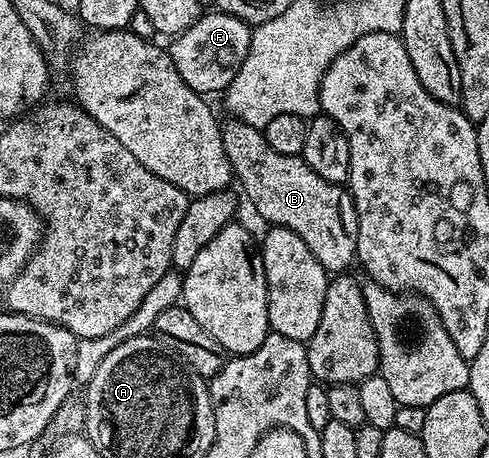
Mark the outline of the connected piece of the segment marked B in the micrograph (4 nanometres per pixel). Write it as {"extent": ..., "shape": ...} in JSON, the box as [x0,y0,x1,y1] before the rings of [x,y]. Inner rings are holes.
{"extent":[221,119,359,274],"shape":[[[229,119],[226,122],[221,125],[223,151],[227,151],[227,159],[233,168],[236,184],[238,186],[241,184],[245,188],[245,193],[249,196],[254,211],[263,220],[270,221],[268,223],[270,226],[295,231],[295,235],[299,235],[299,239],[307,243],[311,255],[319,259],[326,273],[344,274],[348,270],[345,268],[351,263],[354,264],[357,256],[357,232],[359,231],[357,208],[348,188],[345,185],[336,185],[323,179],[323,175],[315,175],[315,171],[311,171],[311,167],[307,167],[307,163],[300,156],[279,155],[279,151],[271,151],[262,130],[236,119]]]}

